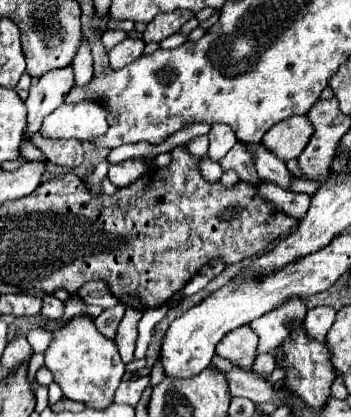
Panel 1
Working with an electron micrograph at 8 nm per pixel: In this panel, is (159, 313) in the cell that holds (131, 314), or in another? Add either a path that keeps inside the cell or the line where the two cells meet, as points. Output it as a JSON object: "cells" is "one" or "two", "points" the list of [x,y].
{"cells":"two","points":[[134,358],[135,346],[138,339],[138,323],[142,318],[142,313]]}

